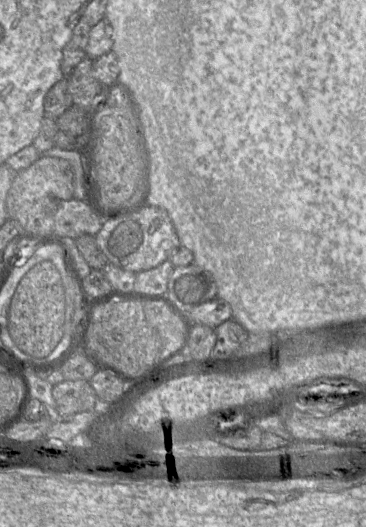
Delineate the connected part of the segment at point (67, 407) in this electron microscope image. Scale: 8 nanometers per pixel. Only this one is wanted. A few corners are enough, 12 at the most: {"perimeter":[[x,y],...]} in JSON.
{"perimeter":[[87,380],[53,385],[56,417],[99,405]]}

